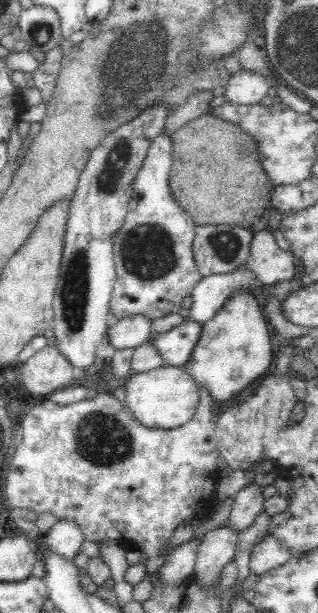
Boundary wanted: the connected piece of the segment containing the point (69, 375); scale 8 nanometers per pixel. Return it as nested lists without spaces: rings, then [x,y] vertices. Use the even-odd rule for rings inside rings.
[[[47,346],[20,365],[20,386],[32,395],[45,397],[60,387],[68,387],[71,385],[73,378],[77,374],[70,362],[64,358],[64,355],[60,354],[60,351],[55,346]]]

